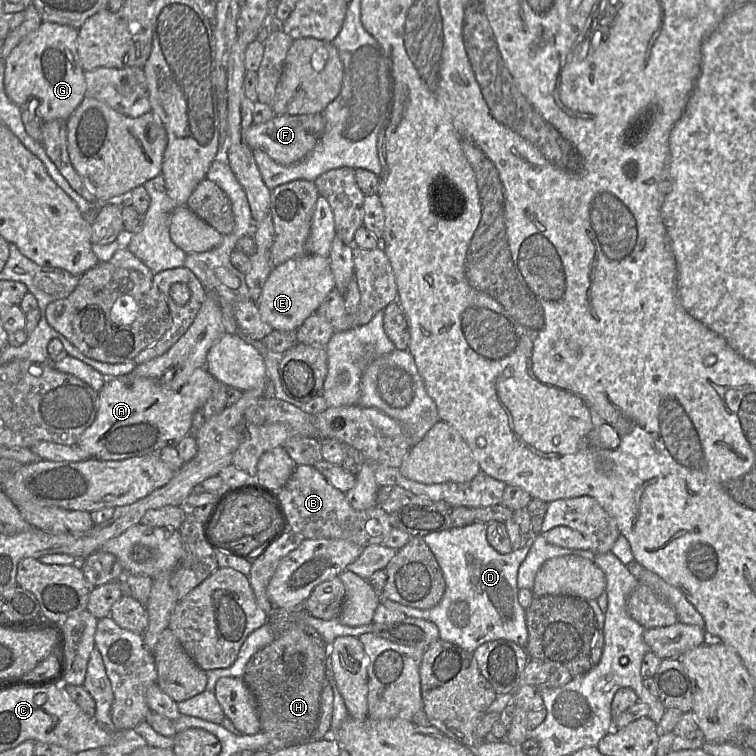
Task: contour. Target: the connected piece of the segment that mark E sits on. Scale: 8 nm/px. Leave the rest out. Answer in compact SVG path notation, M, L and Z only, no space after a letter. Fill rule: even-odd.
M305 254L273 267L257 302L259 313L264 322L274 330L296 331L304 321L315 314L324 299L335 289L335 279L330 267L330 258Z

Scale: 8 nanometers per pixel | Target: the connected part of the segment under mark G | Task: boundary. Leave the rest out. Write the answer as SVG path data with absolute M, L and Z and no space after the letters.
M42 22L41 25L33 32L26 35L18 45L11 51L9 56L4 60L4 88L8 98L17 106L22 105L30 98L35 98L38 101L37 115L43 122L48 122L56 119L66 121L76 108L80 105L86 96L86 83L84 79L84 73L77 52L77 36L78 30L66 25L59 25L50 22Z

